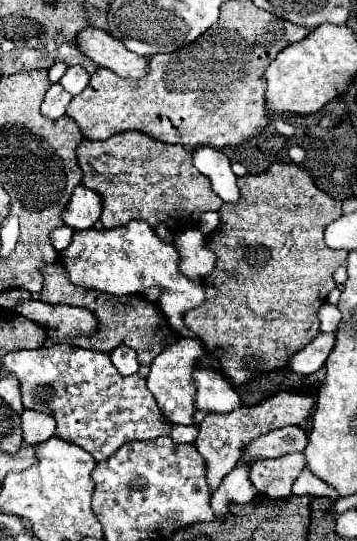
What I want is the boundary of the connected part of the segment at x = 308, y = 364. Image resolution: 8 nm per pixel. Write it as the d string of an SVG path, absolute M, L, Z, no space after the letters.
M321 332L319 336L315 336L305 348L301 348L299 352L295 352L289 358L289 368L293 374L313 374L317 372L325 360L327 354L333 350L333 342L335 342L335 334L325 334Z

